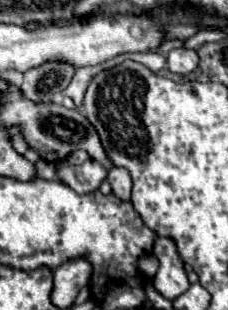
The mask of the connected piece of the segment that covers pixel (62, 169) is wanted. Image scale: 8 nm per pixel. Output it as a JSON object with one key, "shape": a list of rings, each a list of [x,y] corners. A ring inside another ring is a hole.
{"shape":[[[65,160],[57,168],[57,180],[73,188],[77,194],[87,194],[97,190],[105,178],[107,178],[107,170],[95,160],[87,160],[77,166]]]}

